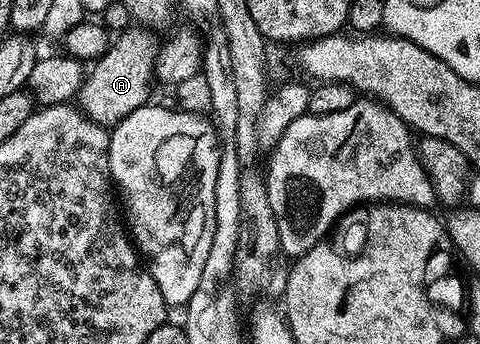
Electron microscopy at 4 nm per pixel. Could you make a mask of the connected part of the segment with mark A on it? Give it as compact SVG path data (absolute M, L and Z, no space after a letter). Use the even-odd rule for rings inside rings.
M138 25L122 31L107 48L105 55L100 56L85 72L76 103L82 114L94 123L110 129L124 117L128 117L128 113L147 106L150 82L155 82L156 79L155 64L158 62L160 48L160 39L150 31L153 30Z

